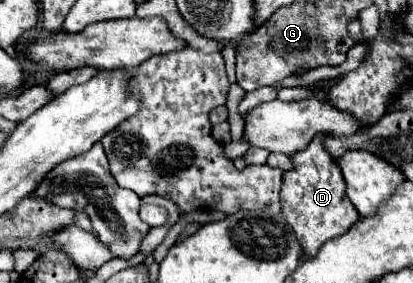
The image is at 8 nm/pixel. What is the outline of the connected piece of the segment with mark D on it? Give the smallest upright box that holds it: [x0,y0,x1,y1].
[280,136,360,258]

